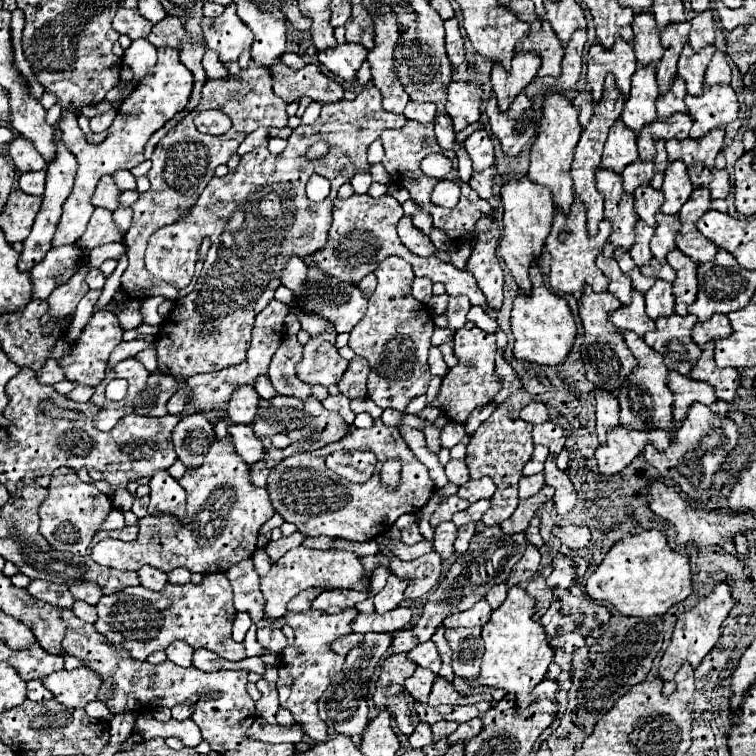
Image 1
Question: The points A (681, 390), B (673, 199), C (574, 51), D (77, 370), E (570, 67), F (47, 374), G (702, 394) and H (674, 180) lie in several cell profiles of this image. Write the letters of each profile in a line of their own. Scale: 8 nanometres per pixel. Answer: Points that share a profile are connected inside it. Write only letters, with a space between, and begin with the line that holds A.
A G
B H
C E
D
F

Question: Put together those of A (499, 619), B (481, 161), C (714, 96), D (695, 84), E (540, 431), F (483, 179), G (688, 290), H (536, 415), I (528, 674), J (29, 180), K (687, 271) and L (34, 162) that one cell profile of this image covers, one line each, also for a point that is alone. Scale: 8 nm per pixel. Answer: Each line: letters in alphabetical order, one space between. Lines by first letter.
A I
B
C
D
E
F
G K
H
J
L

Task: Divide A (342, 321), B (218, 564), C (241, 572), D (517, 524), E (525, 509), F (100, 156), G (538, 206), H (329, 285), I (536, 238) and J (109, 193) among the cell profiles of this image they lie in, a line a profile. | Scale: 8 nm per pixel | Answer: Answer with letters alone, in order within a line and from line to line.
A H
B
C
D E
F
G I
J

